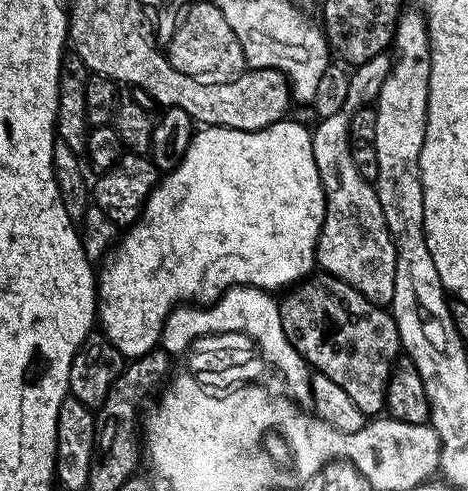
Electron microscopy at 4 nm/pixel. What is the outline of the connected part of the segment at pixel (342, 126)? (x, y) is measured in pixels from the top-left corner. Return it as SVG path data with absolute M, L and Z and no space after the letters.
M384 52L358 63L350 71L347 79L349 92L341 108L333 110L327 118L319 118L311 130L313 156L317 160L317 172L321 176L327 201L325 220L315 249L318 269L322 273L332 274L334 278L340 278L375 306L384 308L390 307L393 300L395 249L374 185L365 180L365 176L357 172L357 164L353 164L351 115L359 109L361 100L378 99L381 84L385 84L391 71L392 61L392 55Z

